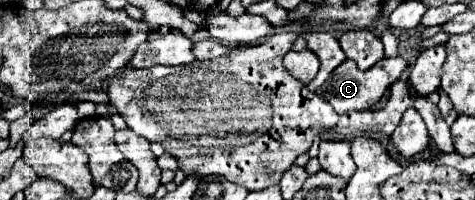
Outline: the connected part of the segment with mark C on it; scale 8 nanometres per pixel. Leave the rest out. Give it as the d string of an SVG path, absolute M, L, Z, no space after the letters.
M396 56L392 60L384 58L382 62L378 62L378 66L372 66L370 70L360 70L352 60L344 60L338 66L338 70L334 70L334 74L330 74L330 78L326 82L328 102L340 114L344 114L348 110L370 110L376 102L380 102L380 98L390 90L390 86L396 80L400 80L406 66L408 66L408 62L404 58L400 58L400 56Z

